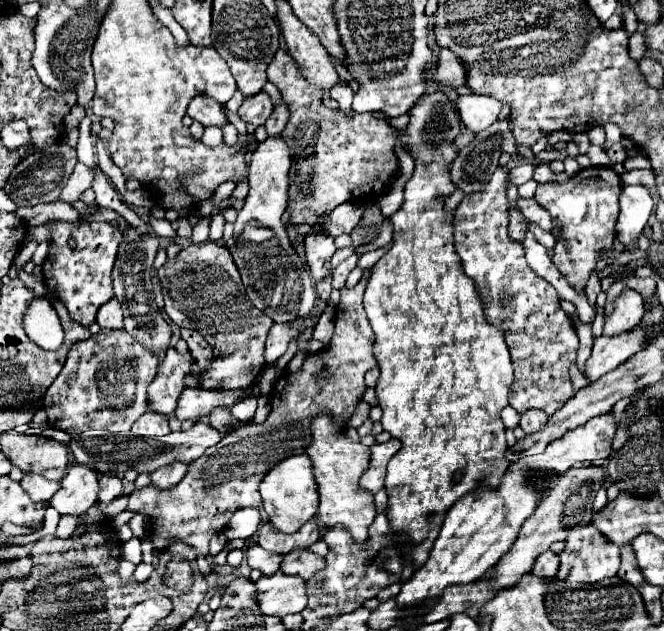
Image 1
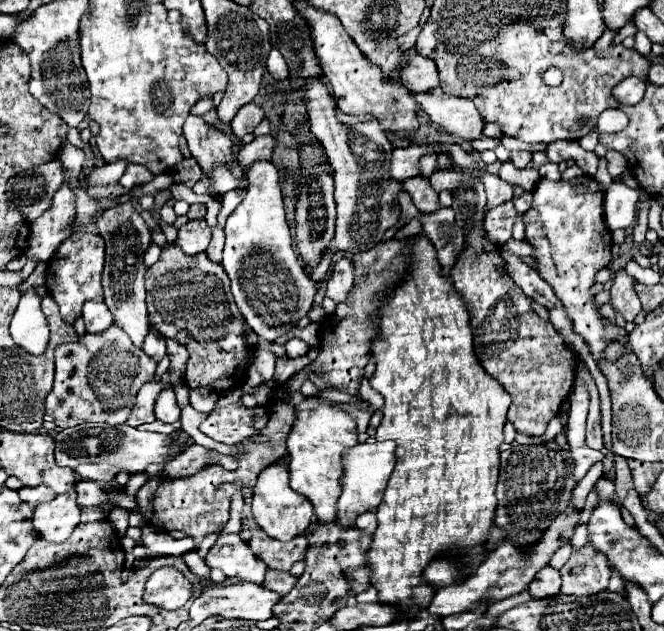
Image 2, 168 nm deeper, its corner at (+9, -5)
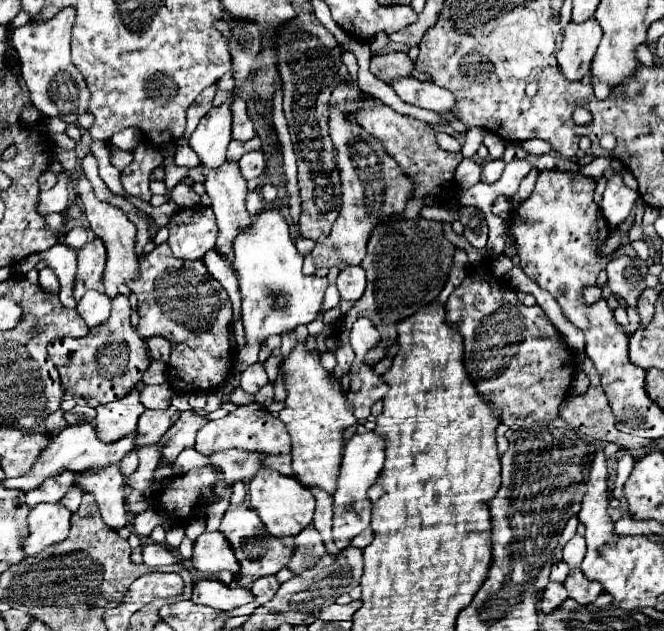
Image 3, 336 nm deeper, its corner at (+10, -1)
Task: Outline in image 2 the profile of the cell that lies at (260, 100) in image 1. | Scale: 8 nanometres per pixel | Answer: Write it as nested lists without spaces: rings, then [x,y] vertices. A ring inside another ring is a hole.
[[[252,102],[246,104],[246,106],[242,106],[238,110],[238,114],[234,116],[234,120],[232,120],[232,132],[234,132],[234,136],[236,138],[244,138],[246,134],[252,134],[254,128],[262,122],[262,118],[264,118],[264,112],[262,112],[260,106],[256,106]]]

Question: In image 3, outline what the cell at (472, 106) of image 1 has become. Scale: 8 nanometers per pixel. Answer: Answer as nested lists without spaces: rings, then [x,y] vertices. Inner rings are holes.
[[[399,78],[397,82],[391,82],[391,86],[403,102],[415,104],[419,108],[427,108],[441,114],[441,112],[451,112],[455,106],[455,96],[441,86],[435,86],[433,82]]]

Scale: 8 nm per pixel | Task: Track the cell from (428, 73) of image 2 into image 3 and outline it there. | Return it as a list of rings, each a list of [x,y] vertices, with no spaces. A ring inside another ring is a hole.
[[[387,52],[371,58],[371,72],[387,84],[397,78],[413,76],[413,68],[415,62],[405,52]]]

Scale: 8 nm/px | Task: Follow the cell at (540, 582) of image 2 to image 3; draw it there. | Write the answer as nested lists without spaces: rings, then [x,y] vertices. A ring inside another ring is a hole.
[[[549,582],[547,588],[543,590],[539,602],[537,602],[537,608],[539,608],[541,612],[551,612],[551,610],[557,608],[565,598],[567,598],[565,586],[559,584],[559,582]]]

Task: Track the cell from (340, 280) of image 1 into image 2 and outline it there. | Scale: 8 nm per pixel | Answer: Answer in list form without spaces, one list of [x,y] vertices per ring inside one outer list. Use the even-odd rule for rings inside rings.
[[[338,260],[334,266],[334,272],[328,280],[328,292],[326,296],[334,302],[344,302],[354,288],[354,266],[350,260]]]

